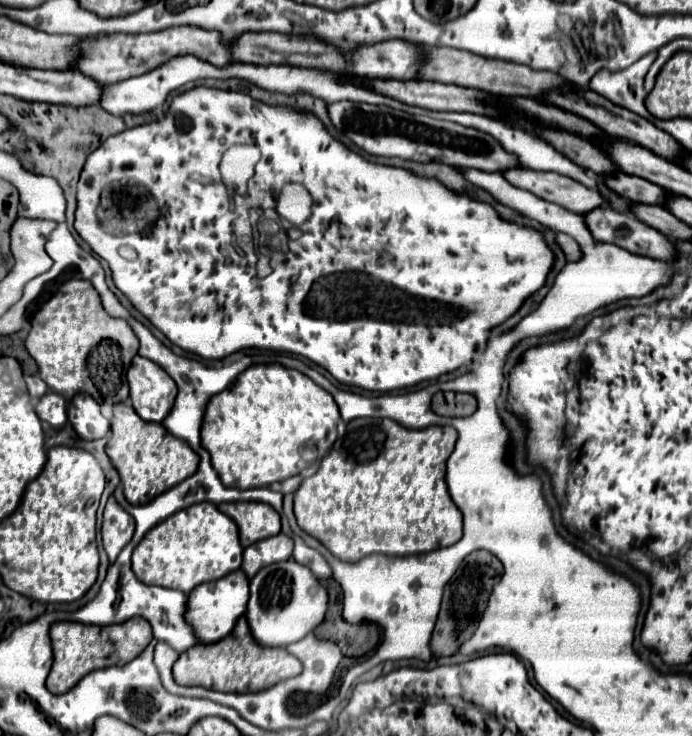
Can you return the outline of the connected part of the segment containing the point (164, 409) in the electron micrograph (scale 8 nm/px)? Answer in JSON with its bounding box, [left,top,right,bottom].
[128,356,176,422]

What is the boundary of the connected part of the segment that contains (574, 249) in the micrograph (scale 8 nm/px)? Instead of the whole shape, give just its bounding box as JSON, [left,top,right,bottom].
[556,232,580,260]

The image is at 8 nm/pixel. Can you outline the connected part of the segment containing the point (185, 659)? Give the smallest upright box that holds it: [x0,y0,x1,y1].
[172,616,302,692]

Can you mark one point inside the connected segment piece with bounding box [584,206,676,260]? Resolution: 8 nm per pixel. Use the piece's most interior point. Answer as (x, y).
(607, 225)

